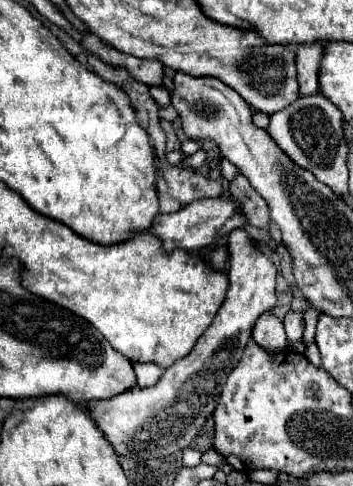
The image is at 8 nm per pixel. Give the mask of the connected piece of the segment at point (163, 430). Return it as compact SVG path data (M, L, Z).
M236 229L228 235L228 251L230 287L226 299L192 353L170 365L154 387L136 387L116 397L88 401L84 405L118 455L156 459L190 447L206 417L212 415L230 371L240 361L252 335L252 325L262 313L274 309L278 303L274 295L276 267L256 249L254 239L246 229Z

